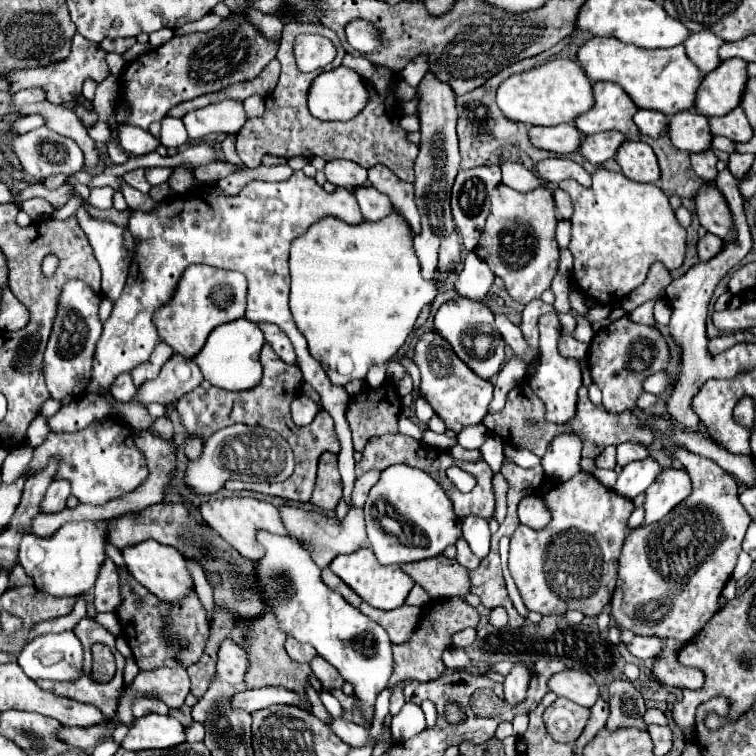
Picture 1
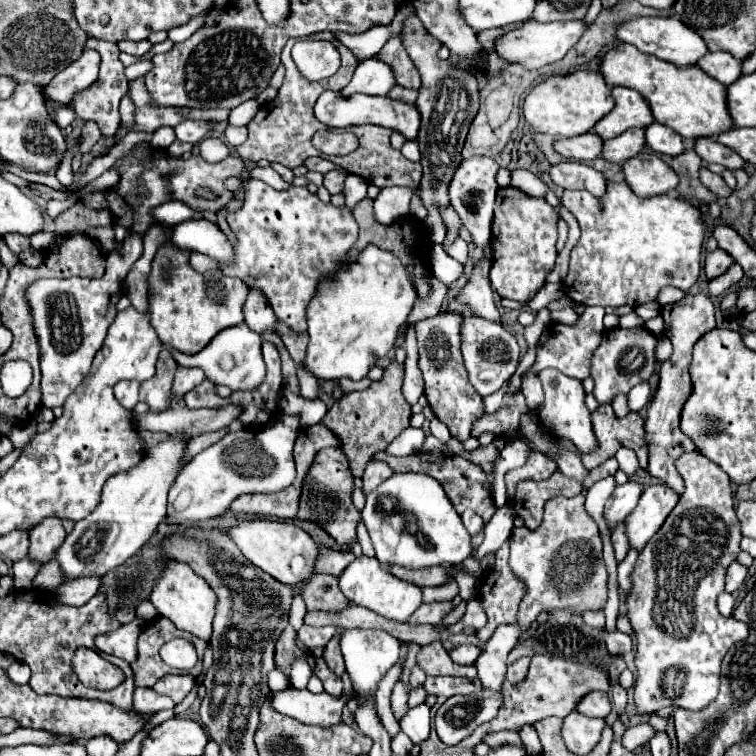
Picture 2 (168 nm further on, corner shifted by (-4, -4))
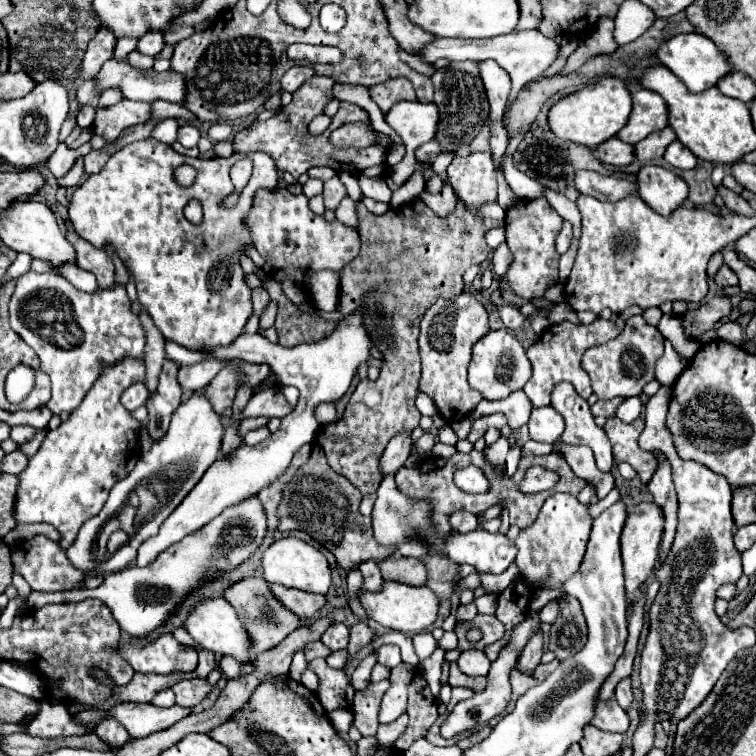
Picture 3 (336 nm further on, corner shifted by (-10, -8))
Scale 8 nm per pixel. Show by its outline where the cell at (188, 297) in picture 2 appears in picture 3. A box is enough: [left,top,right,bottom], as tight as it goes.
[68,138,280,350]

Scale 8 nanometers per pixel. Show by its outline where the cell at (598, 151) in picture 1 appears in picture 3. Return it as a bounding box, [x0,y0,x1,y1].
[634,126,676,160]

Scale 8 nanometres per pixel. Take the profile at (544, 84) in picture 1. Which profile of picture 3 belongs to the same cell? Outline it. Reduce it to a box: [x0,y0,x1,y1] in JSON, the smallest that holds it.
[548,76,632,148]

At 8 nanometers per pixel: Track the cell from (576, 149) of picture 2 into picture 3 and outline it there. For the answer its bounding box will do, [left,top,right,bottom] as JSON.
[594,138,634,166]

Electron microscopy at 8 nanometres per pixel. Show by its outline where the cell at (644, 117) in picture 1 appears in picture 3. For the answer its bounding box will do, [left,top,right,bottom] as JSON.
[664,140,698,170]

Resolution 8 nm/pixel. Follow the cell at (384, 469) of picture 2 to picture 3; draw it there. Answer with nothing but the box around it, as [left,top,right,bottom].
[380,432,412,476]

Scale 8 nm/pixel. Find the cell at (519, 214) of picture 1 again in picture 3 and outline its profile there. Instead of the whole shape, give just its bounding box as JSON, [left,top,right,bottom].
[500,198,562,298]

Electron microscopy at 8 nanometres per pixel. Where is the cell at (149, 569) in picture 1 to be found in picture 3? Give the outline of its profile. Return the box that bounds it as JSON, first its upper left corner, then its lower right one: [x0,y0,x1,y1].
[186,598,250,664]

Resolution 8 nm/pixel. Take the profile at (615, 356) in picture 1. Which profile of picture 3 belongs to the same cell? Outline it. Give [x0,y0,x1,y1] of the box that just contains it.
[582,316,664,400]

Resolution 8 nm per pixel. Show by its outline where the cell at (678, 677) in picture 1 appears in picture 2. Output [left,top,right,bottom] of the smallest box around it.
[626,452,748,714]

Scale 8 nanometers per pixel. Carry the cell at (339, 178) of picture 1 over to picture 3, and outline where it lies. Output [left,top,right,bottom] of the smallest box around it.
[322,176,346,210]

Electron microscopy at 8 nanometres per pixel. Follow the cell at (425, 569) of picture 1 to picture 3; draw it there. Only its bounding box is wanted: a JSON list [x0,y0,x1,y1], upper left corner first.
[378,556,426,586]

